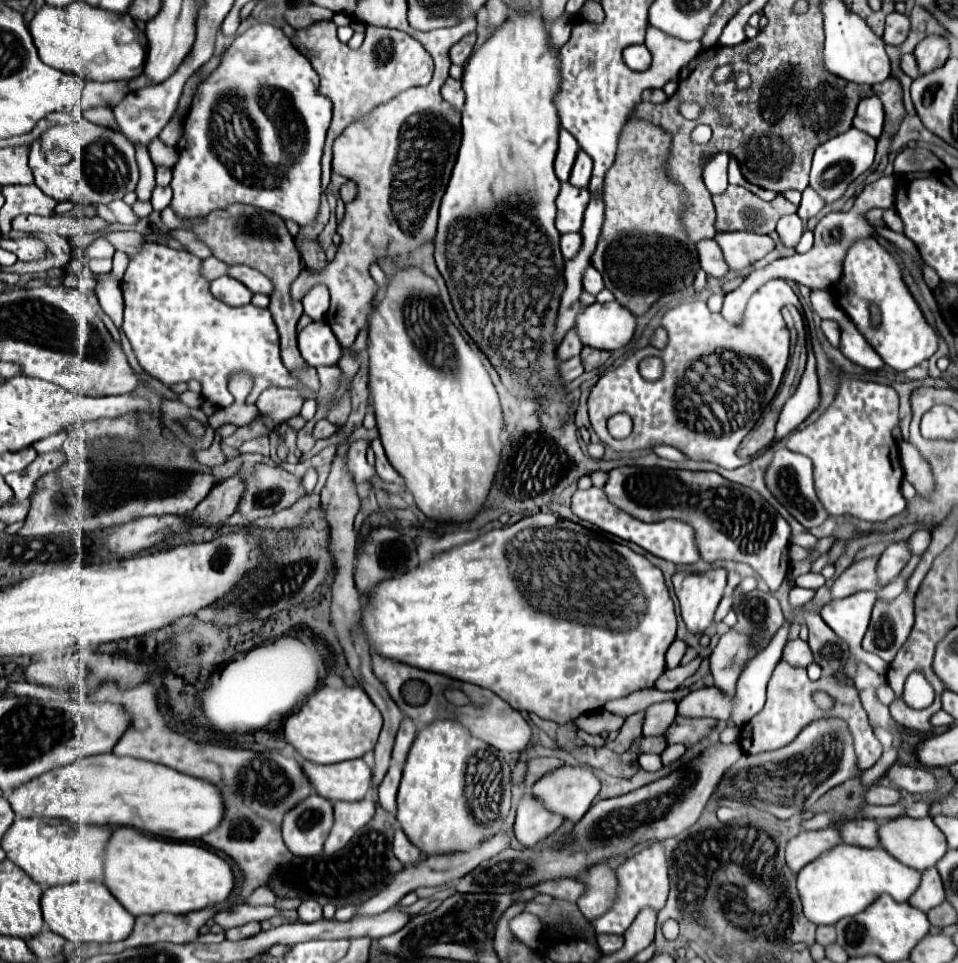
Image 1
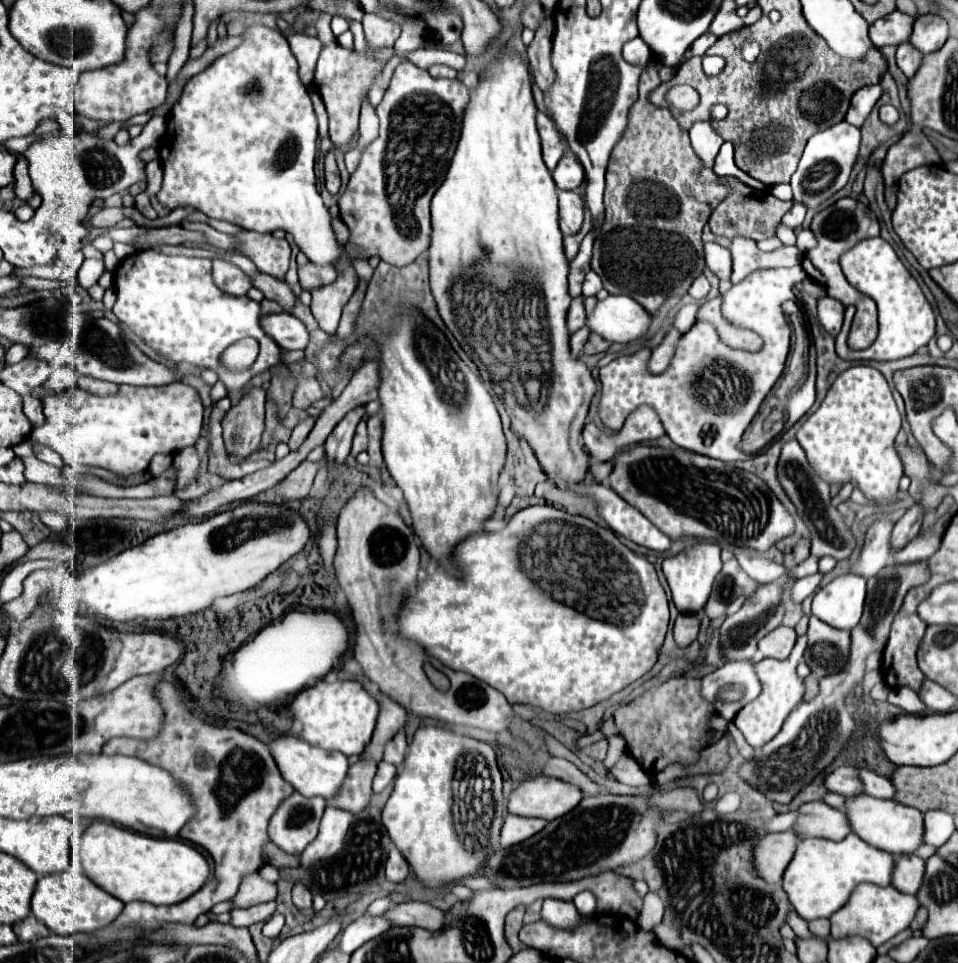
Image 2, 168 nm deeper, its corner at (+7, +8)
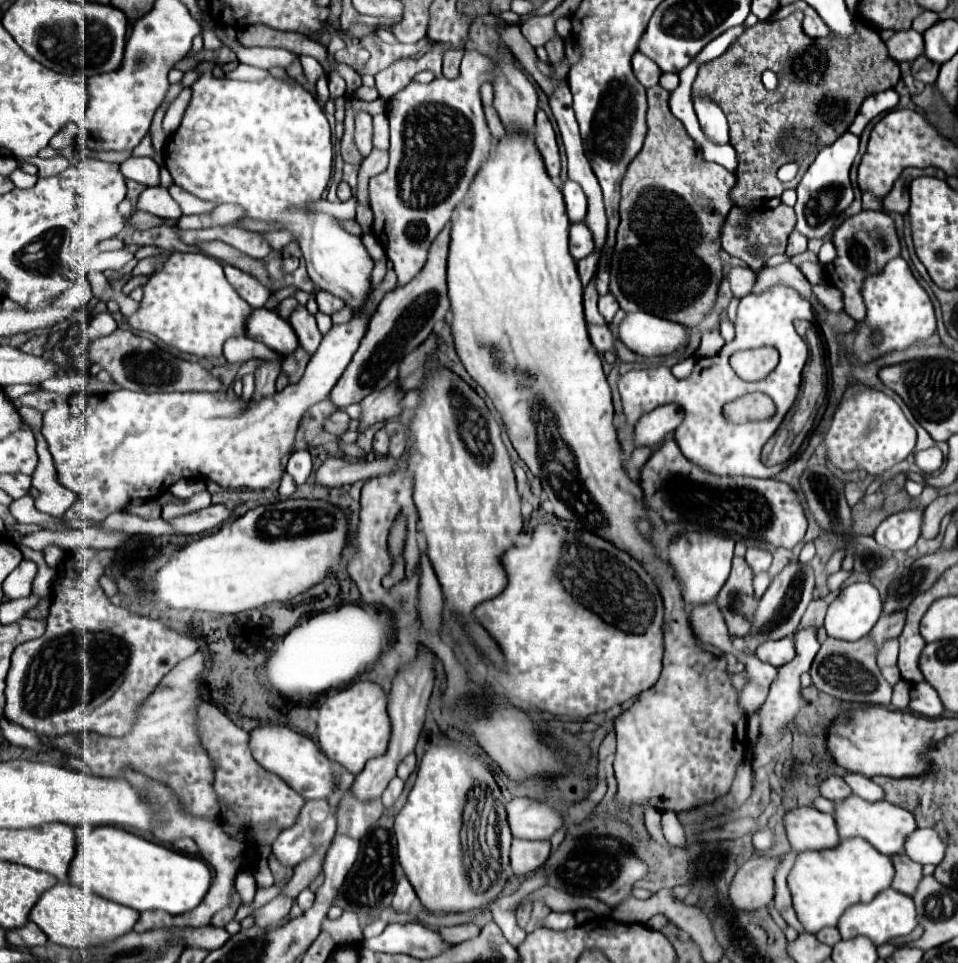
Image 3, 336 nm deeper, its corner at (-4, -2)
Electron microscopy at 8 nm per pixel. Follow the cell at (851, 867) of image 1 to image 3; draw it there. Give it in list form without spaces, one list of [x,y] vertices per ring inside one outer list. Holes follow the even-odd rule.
[[[849,838],[841,840],[837,848],[821,852],[801,852],[789,872],[787,884],[799,922],[805,926],[807,932],[817,934],[823,928],[837,926],[841,914],[849,906],[857,902],[869,902],[879,892],[891,888],[893,876],[895,868],[891,866],[889,856],[871,848],[871,844],[863,838]]]

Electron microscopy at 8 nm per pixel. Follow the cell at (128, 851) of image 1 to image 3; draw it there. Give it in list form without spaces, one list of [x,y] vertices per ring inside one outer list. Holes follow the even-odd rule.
[[[71,826],[77,836],[77,854],[71,862],[69,877],[65,882],[73,882],[77,886],[77,864],[85,864],[91,872],[89,884],[95,894],[129,906],[137,912],[143,910],[163,910],[169,914],[183,914],[193,910],[207,894],[211,886],[211,870],[209,866],[197,858],[175,852],[167,846],[149,842],[135,834],[121,830],[121,826]]]

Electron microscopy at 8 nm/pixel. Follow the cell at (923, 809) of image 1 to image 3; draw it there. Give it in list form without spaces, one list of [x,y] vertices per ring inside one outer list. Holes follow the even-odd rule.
[[[847,774],[845,776],[847,784],[851,784],[851,790],[853,794],[869,800],[869,802],[879,802],[879,800],[885,800],[885,794],[883,794],[883,788],[879,784],[875,784],[873,780],[861,776],[861,774]]]

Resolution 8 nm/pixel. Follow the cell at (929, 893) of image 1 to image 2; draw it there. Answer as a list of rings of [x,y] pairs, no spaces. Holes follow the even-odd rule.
[[[914,854],[896,858],[892,870],[892,886],[896,886],[900,892],[916,894],[920,888],[920,878],[924,876],[924,864],[926,862]]]

